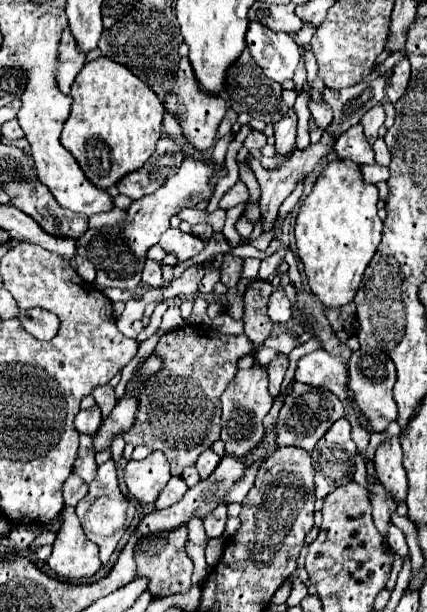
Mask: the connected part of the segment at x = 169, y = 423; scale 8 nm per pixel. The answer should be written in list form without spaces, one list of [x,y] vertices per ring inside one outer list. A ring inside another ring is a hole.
[[[182,326],[166,332],[154,352],[164,356],[164,364],[162,370],[148,380],[144,392],[140,394],[140,410],[134,426],[124,434],[124,442],[162,450],[170,462],[170,472],[180,476],[186,466],[194,466],[196,458],[220,440],[220,396],[238,370],[238,358],[252,352],[252,342],[248,342],[246,334],[222,334],[212,326]]]

